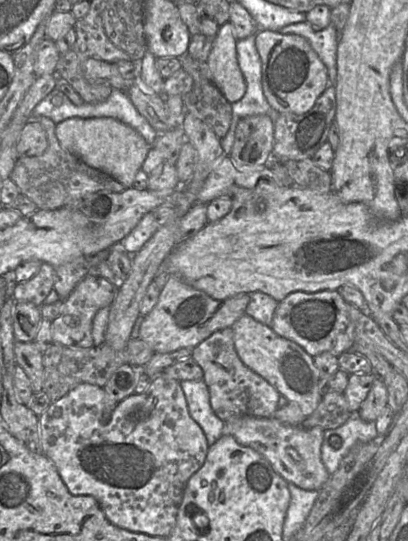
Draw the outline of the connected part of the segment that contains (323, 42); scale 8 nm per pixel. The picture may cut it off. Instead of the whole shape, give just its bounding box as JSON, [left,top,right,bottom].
[279,21,340,85]

